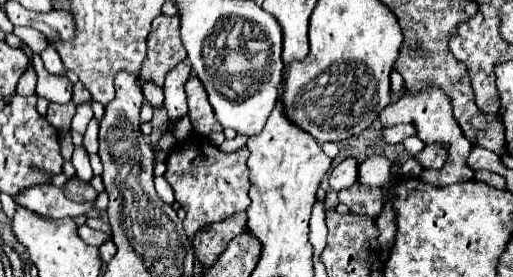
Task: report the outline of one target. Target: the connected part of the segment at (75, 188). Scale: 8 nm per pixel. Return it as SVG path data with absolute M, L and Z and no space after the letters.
M78 176L68 178L68 182L64 184L62 190L64 190L64 196L66 196L66 198L76 200L76 202L90 202L90 200L94 200L94 198L98 196L96 190L94 190L88 182L80 180Z

